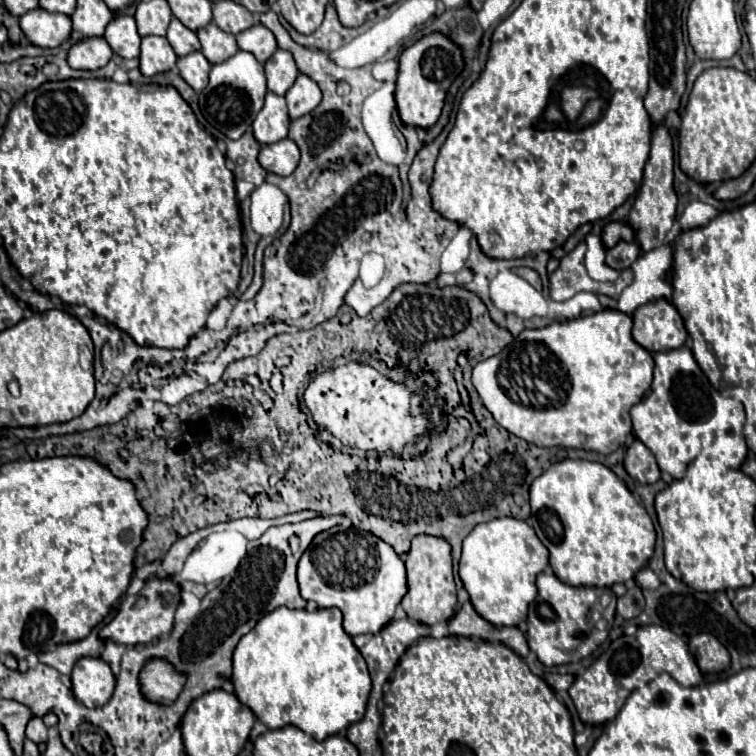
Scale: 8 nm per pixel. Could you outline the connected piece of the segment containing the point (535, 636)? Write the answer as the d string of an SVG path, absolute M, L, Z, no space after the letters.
M542 571L536 577L536 587L538 587L538 597L530 605L530 611L528 611L526 639L528 639L528 645L536 653L540 663L544 663L546 667L554 667L554 665L580 661L580 659L588 657L608 637L608 633L612 629L612 623L614 623L614 615L616 615L616 595L614 595L612 589L608 589L608 587L598 589L598 587L584 587L584 585L582 587L566 585L550 571Z

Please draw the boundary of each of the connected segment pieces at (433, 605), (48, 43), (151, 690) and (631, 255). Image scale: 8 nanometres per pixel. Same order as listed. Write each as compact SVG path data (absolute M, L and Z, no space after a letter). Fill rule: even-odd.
M420 535L412 539L412 549L406 555L408 593L402 599L402 607L408 619L434 625L448 621L456 609L456 583L452 575L452 547L442 537Z
M32 9L20 17L24 35L38 47L58 47L72 33L72 19L62 13L50 13L46 9Z
M152 659L140 673L140 685L142 693L150 701L158 703L172 703L184 685L184 675L176 673L170 663Z
M620 241L616 247L608 249L606 251L606 263L612 267L612 269L628 269L640 255L640 245L636 241L632 243L626 243L626 241Z

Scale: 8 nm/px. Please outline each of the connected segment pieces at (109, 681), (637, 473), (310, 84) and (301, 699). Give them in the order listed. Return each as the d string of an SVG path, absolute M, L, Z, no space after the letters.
M82 657L72 669L72 691L86 707L100 707L110 701L116 677L110 665L100 657Z
M638 439L626 449L624 465L626 465L628 475L642 485L656 483L660 479L660 469L656 465L656 459L654 459L652 451Z
M298 75L296 83L288 89L288 93L284 97L288 101L290 119L298 119L298 117L310 113L322 101L320 87L308 75Z
M278 607L272 613L264 615L256 623L256 627L252 627L238 641L234 649L232 683L238 699L248 705L268 729L296 725L304 733L312 735L316 741L336 735L348 725L360 721L364 717L364 709L372 689L368 665L352 643L352 637L342 629L342 611L338 607L316 611Z

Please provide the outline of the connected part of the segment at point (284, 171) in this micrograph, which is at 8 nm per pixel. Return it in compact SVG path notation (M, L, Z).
M286 137L276 143L264 145L258 155L258 161L266 171L272 171L278 175L290 175L300 161L300 149L292 139Z

